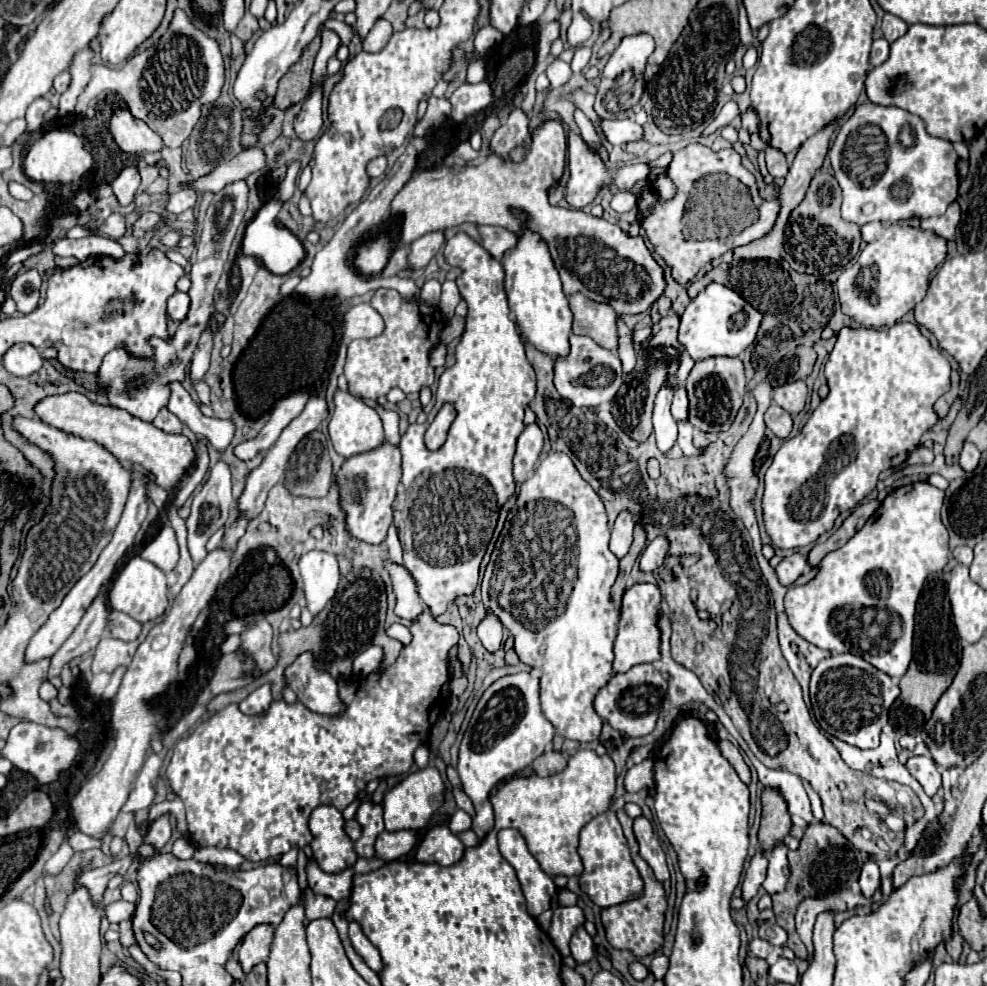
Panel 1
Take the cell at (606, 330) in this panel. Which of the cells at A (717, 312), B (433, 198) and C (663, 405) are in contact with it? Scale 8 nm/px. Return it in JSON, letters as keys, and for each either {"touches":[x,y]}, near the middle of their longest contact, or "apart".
{"A":"apart","B":{"touches":[596,301]},"C":"apart"}

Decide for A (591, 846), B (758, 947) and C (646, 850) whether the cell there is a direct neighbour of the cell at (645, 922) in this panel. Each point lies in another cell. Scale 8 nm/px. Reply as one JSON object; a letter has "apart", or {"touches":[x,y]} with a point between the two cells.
{"A":{"touches":[633,863]},"B":"apart","C":{"touches":[641,856]}}

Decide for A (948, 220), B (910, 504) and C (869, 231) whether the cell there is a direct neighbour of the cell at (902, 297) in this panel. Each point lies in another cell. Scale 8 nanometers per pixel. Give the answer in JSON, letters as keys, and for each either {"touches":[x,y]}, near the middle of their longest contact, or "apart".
{"A":{"touches":[933,232]},"B":"apart","C":{"touches":[878,237]}}

